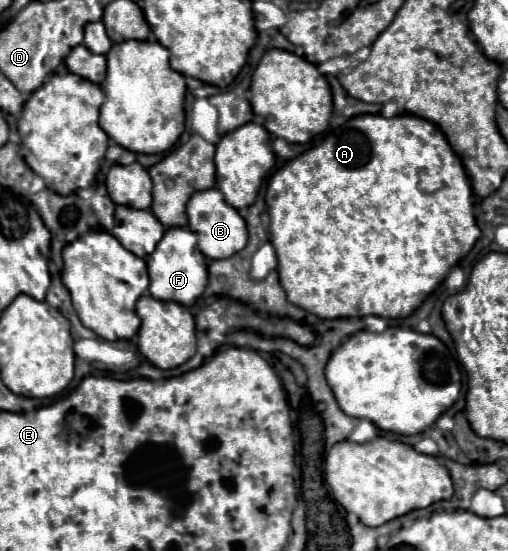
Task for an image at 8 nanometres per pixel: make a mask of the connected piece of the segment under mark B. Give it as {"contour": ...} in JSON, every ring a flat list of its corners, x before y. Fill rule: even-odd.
{"contour":[[213,187,207,191,195,193,187,205,187,217,189,217,189,229,199,235,197,245,207,259,225,259,245,247,245,241,247,241,245,221,237,213,237,209,225,203,223,193,219,189]]}

